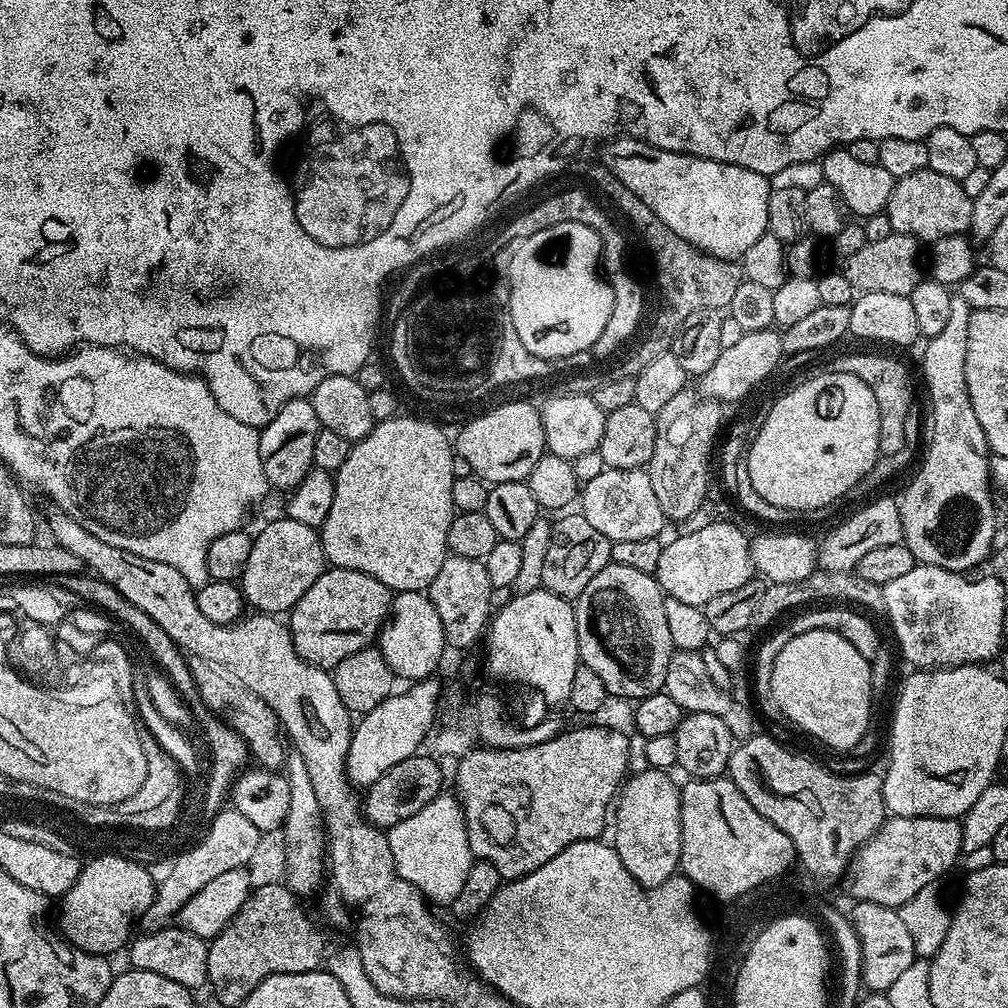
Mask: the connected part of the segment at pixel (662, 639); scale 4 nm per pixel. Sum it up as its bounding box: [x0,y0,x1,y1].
[574,562,672,702]

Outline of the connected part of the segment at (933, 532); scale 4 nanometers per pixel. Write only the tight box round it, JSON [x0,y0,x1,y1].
[898,294,996,574]

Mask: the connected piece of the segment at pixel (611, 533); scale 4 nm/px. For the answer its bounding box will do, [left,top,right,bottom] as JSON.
[578,468,666,542]

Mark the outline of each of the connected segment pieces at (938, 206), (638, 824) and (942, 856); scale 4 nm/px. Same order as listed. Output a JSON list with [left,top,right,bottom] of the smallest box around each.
[[886,167,972,242],[614,767,680,888],[847,815,963,910]]

